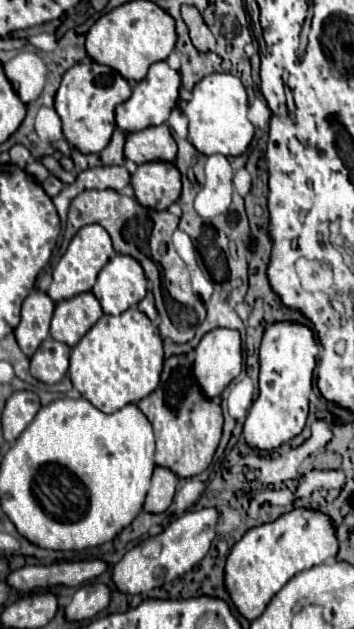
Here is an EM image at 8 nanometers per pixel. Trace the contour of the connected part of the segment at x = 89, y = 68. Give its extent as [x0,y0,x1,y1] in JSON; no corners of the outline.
[55,62,131,154]

